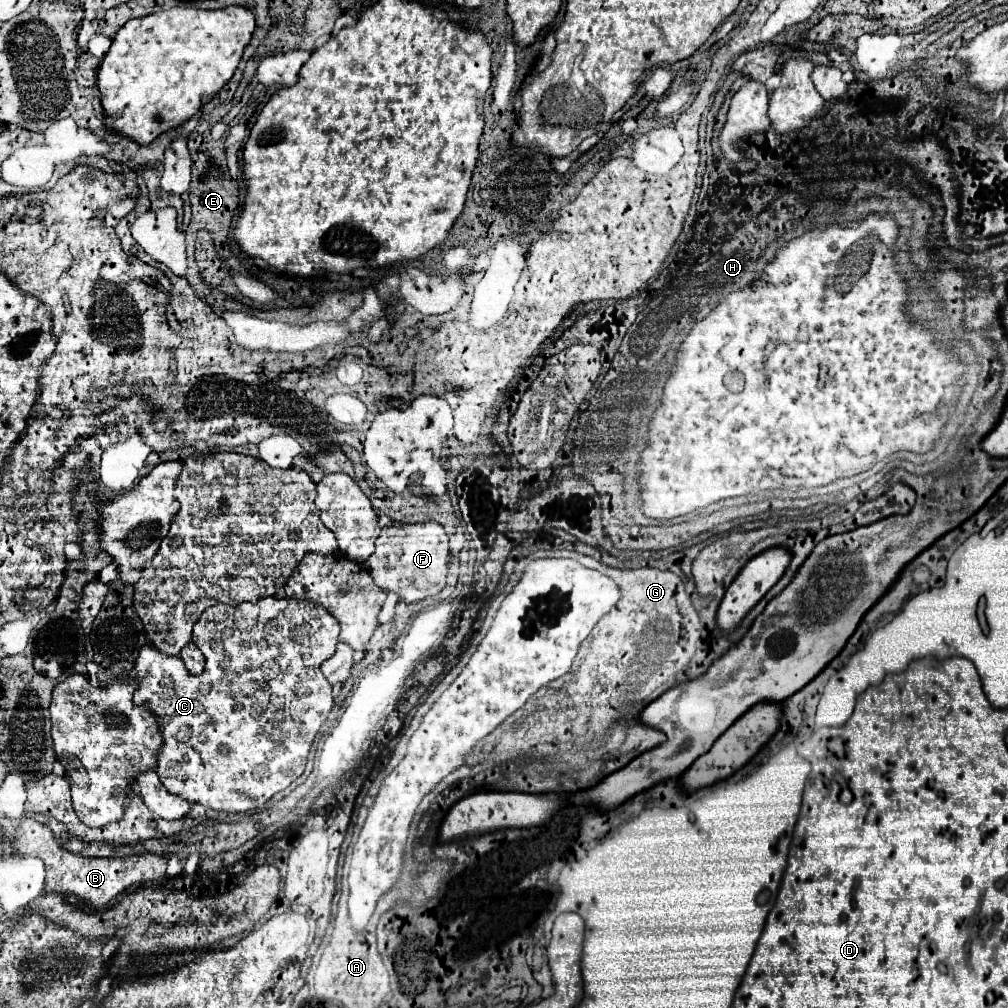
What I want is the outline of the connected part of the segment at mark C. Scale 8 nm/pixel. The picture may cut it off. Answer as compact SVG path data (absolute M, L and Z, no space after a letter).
M268 596L254 604L216 604L204 610L192 634L192 642L206 658L200 676L192 676L180 658L144 646L134 666L138 682L134 706L148 704L162 730L164 742L156 758L156 772L166 790L206 808L246 812L262 806L302 776L316 732L334 706L332 686L320 666L336 652L338 634L340 624L324 606Z

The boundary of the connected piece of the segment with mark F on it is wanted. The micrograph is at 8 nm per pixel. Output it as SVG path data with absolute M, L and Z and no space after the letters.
M434 520L420 524L392 524L382 528L382 534L376 542L376 552L366 560L366 568L376 586L380 586L386 594L396 594L406 602L416 602L420 598L438 594L446 586L448 564L448 536Z

